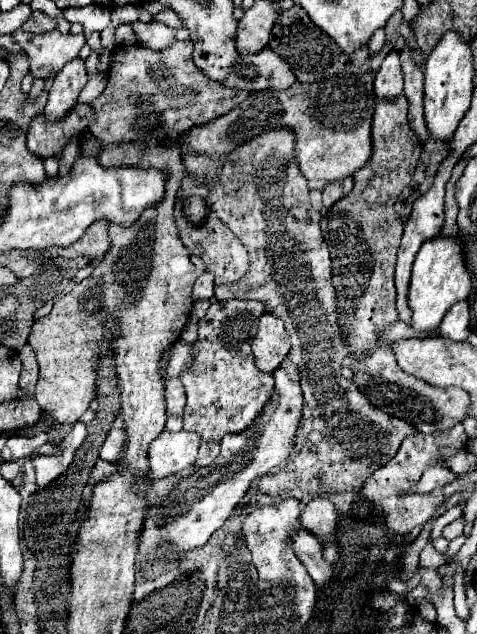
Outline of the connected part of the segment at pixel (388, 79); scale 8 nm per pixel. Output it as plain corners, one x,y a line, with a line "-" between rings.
393,50
383,60
381,70
377,72
373,92
377,100
395,100
395,96
403,96
403,70
399,64
399,52

